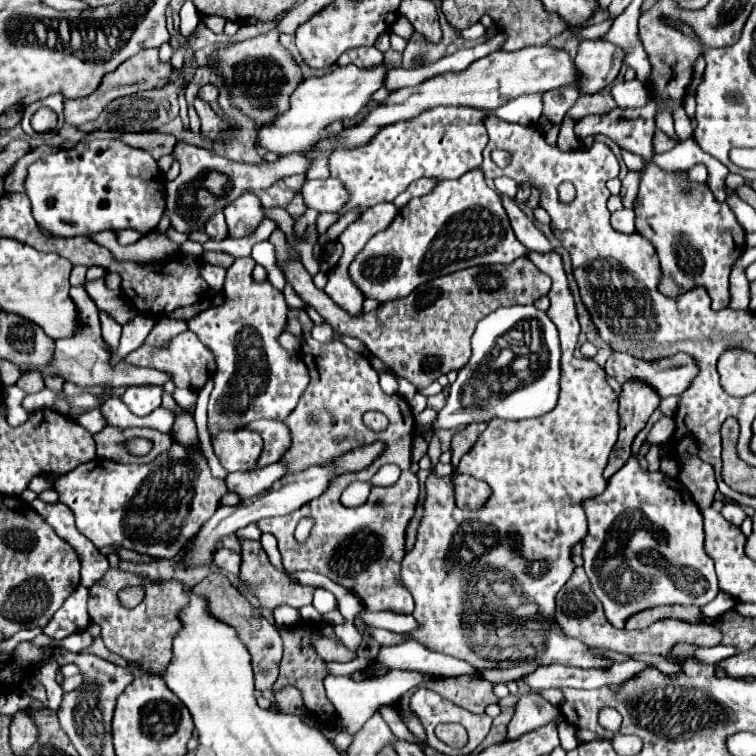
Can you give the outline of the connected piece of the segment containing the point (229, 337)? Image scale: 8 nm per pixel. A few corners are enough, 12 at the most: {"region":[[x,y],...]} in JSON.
{"region":[[256,263],[226,271],[226,301],[160,317],[146,345],[186,325],[216,361],[210,435],[286,419],[310,379],[284,351],[288,305]]}

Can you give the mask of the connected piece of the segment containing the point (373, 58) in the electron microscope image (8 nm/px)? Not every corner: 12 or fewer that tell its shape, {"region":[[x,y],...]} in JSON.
{"region":[[376,47],[346,51],[338,65],[354,63],[360,69],[378,67],[384,55]]}

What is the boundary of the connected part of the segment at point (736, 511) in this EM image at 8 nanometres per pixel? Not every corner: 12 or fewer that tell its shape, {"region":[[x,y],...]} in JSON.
{"region":[[726,505],[722,509],[726,521],[742,525],[746,513],[740,505]]}

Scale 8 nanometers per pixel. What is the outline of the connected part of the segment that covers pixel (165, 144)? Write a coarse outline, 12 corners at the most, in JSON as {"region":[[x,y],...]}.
{"region":[[128,133],[126,143],[154,159],[170,155],[176,137],[162,133]]}

